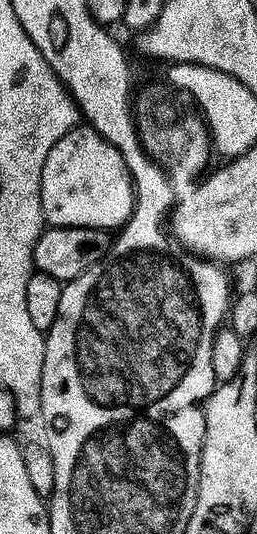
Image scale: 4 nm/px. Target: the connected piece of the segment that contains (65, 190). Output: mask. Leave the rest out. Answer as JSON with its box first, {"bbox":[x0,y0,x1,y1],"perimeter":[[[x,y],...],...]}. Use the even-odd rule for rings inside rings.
{"bbox":[43,126,137,230],"perimeter":[[[78,126],[51,150],[47,166],[43,166],[43,210],[46,221],[55,228],[100,228],[120,230],[128,224],[137,208],[137,189],[131,166],[125,155],[111,142],[103,139],[94,128]]]}

